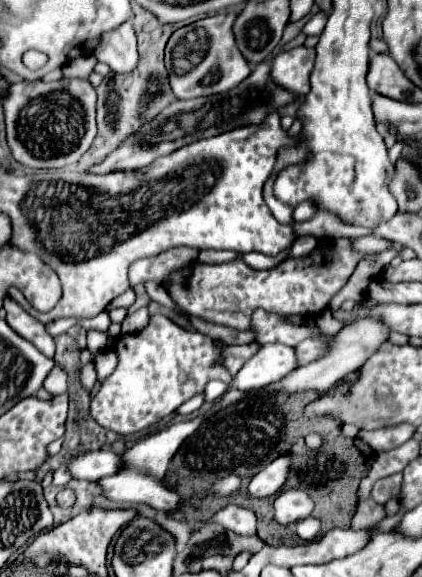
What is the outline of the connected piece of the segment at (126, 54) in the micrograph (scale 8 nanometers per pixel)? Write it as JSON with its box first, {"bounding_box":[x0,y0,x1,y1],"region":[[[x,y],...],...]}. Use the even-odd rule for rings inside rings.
{"bounding_box":[94,22,138,74],"region":[[[124,22],[118,28],[104,32],[98,46],[94,48],[94,56],[100,62],[106,62],[118,74],[132,70],[138,64],[136,34],[132,30],[132,22]]]}

